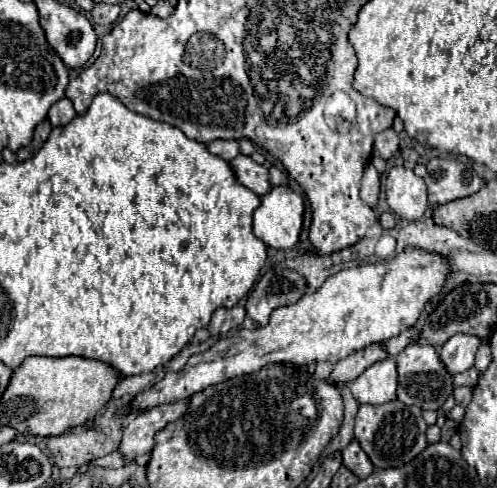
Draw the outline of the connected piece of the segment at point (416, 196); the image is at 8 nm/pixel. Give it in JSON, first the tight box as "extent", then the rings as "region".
{"extent":[385,167,427,221],"region":[[[393,167],[385,179],[385,195],[391,211],[403,219],[417,221],[427,209],[425,181],[409,167]]]}

